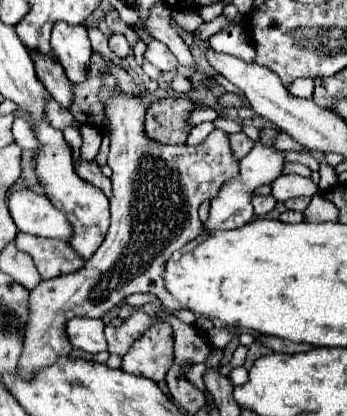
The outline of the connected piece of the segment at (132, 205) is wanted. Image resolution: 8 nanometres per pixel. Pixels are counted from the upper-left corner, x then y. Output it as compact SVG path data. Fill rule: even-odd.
M110 73L100 75L104 81L102 101L106 103L106 113L110 121L110 153L108 153L108 165L112 169L112 189L114 195L110 199L110 213L112 223L106 233L104 243L96 251L96 255L86 261L86 265L70 275L54 277L48 281L42 281L38 287L30 291L30 319L26 325L26 339L24 349L18 359L18 375L26 381L30 381L38 371L54 365L60 357L68 355L72 351L72 343L66 335L66 323L74 317L92 317L102 319L112 307L116 307L120 301L124 301L128 295L134 293L152 293L156 295L162 305L168 310L180 310L182 304L170 297L164 289L162 271L170 255L178 249L182 249L186 243L196 239L196 235L202 231L202 223L198 217L198 207L202 201L212 199L220 187L238 175L238 161L234 161L230 151L228 135L220 129L214 129L200 145L162 145L154 143L152 139L146 139L144 135L144 105L140 97L130 97L116 93L116 77Z

